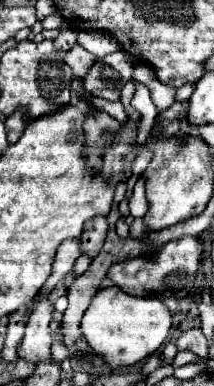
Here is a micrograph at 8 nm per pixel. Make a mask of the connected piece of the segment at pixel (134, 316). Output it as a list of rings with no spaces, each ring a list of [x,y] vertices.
[[[118,286],[98,290],[80,322],[82,336],[90,344],[92,352],[114,370],[134,366],[152,356],[168,338],[170,326],[172,314],[158,298],[134,298]]]

